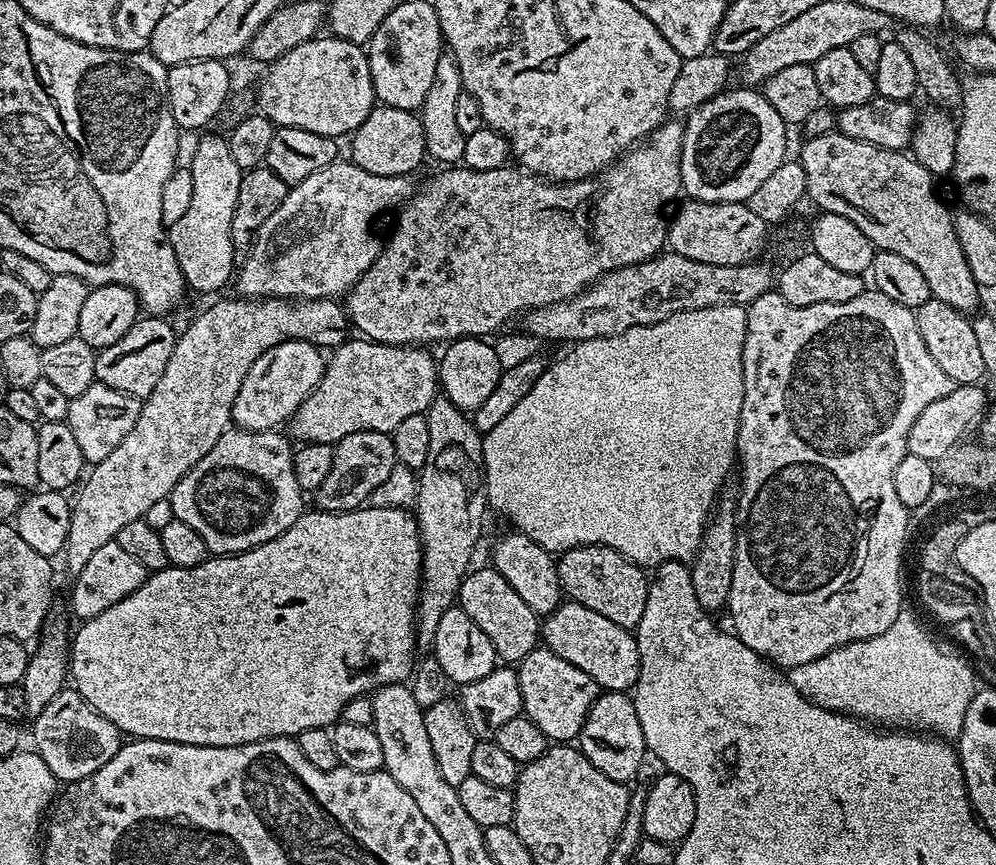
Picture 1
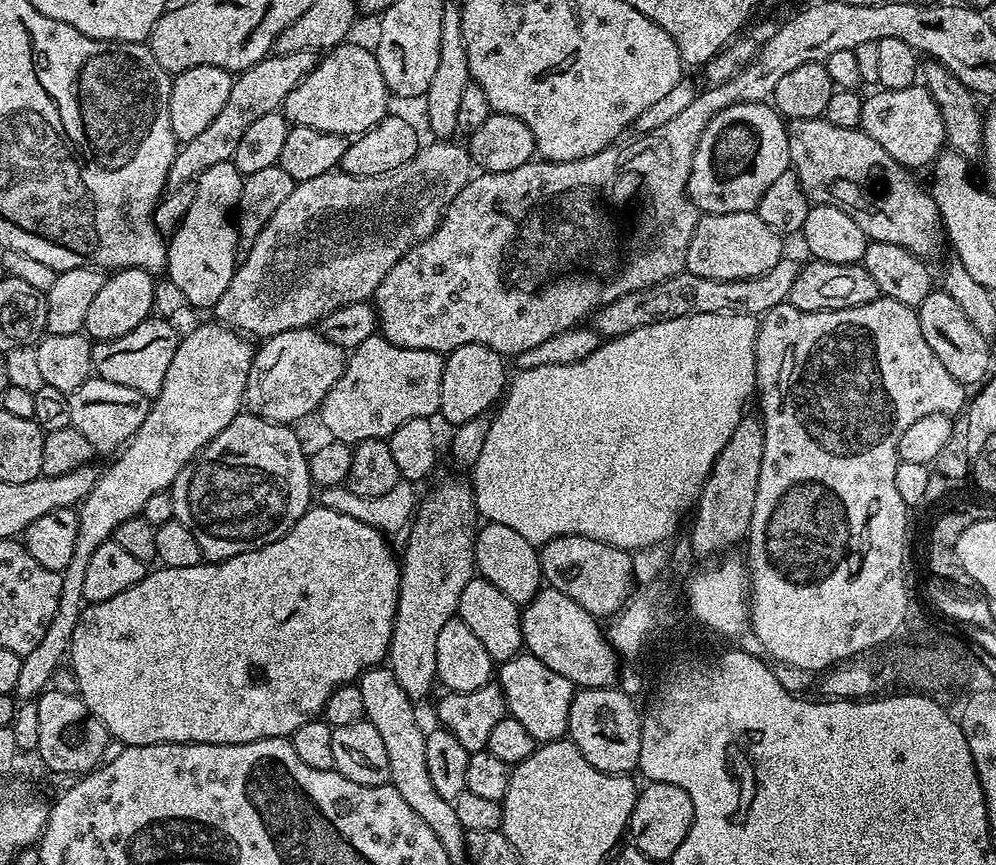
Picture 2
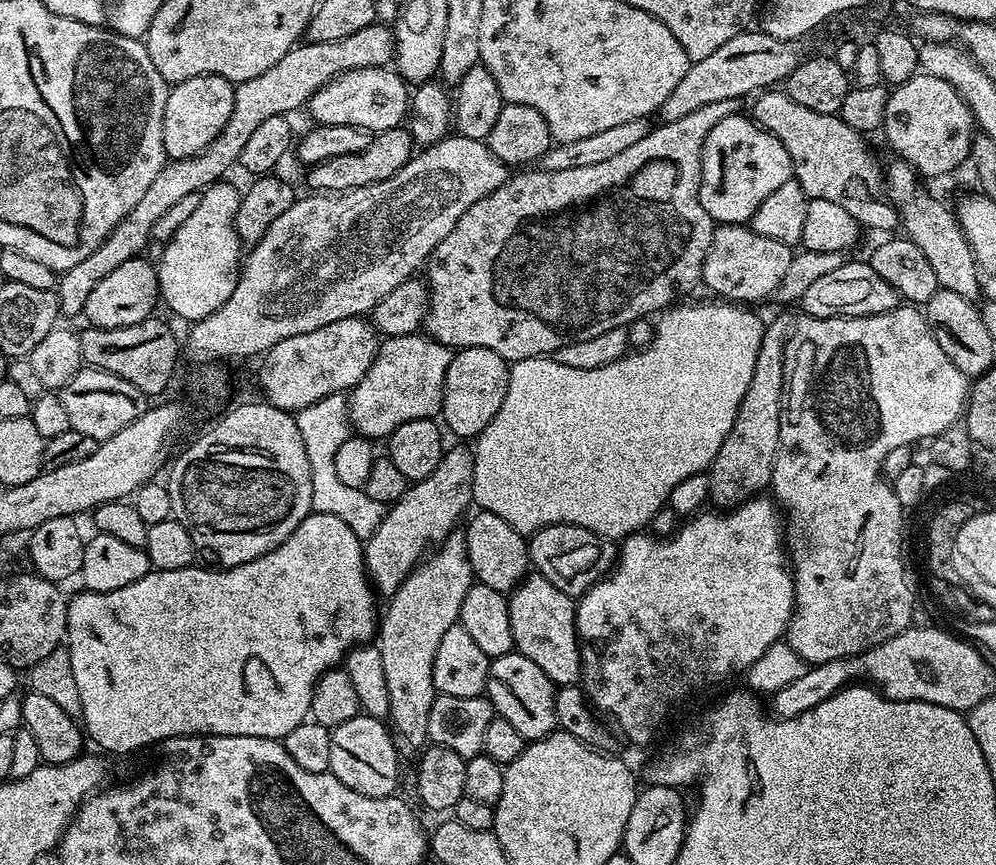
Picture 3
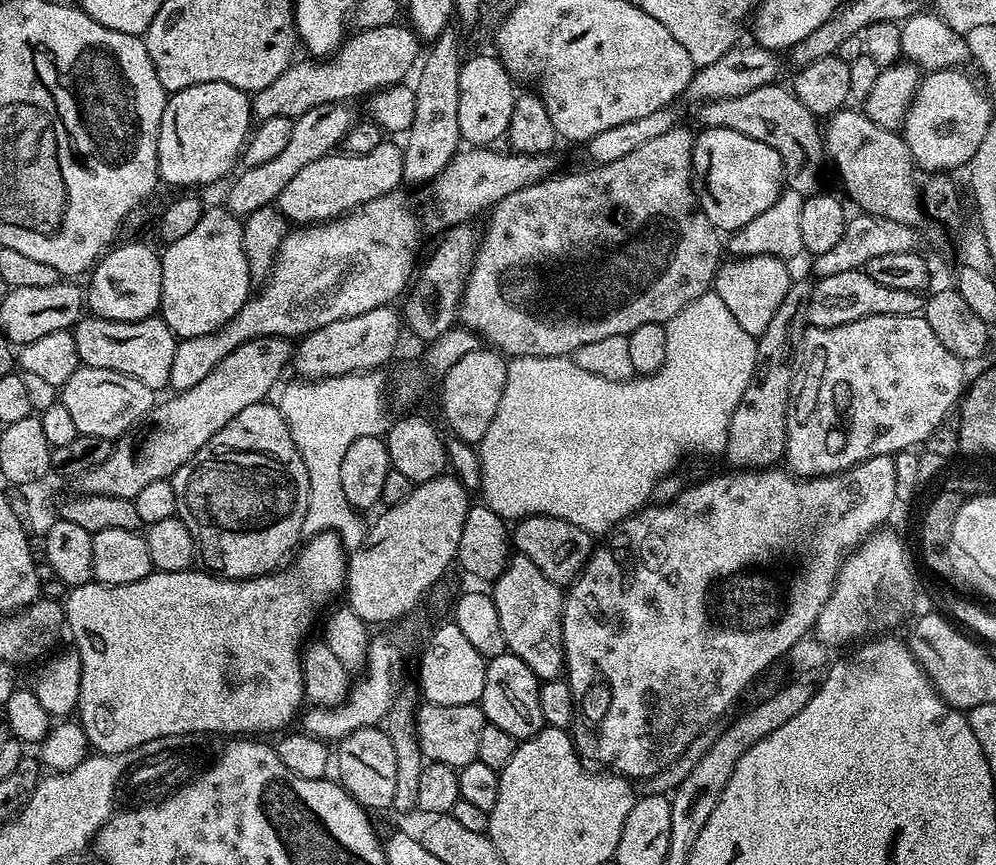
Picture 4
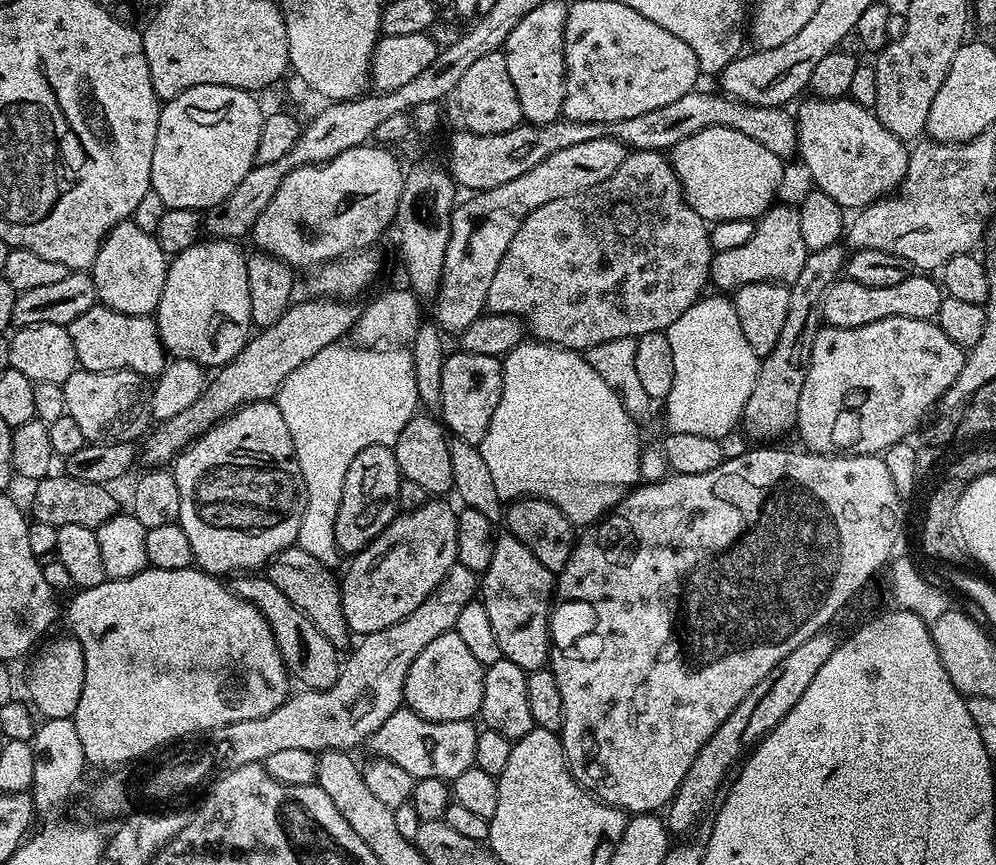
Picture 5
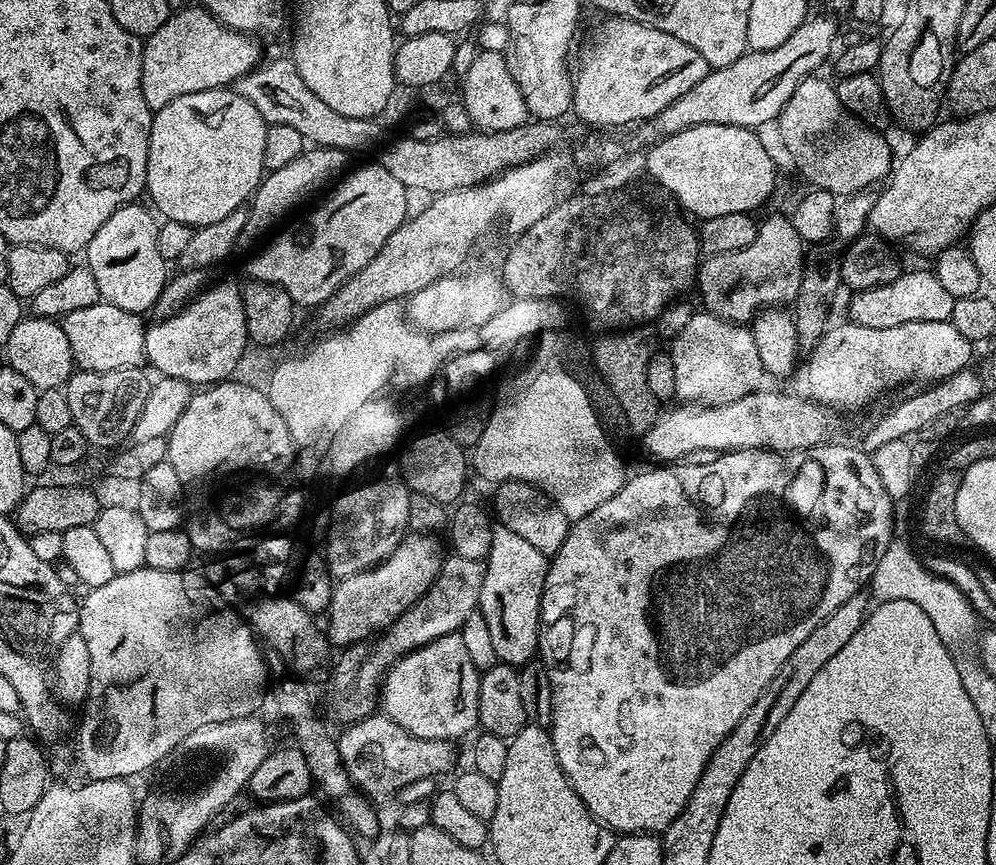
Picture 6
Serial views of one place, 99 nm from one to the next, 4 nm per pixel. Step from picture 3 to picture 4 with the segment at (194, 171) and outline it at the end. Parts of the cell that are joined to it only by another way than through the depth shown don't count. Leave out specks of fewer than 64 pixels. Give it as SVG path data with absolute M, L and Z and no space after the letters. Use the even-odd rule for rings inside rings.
M403 23L361 28L353 33L331 56L321 60L304 58L301 64L292 62L270 86L254 93L251 97L253 117L257 121L279 116L295 118L314 106L352 102L355 96L364 98L381 89L403 85L408 80L408 71L415 69L421 59L421 41L411 27Z

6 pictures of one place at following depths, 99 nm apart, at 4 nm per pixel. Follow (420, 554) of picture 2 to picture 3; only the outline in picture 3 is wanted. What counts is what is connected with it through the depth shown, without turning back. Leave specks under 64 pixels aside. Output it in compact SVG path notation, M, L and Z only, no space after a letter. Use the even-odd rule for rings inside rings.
M453 530L439 544L431 549L430 555L421 560L398 586L398 590L387 601L388 609L383 609L382 619L378 624L378 635L374 643L382 658L382 670L386 674L386 694L388 695L388 715L391 731L401 745L420 750L428 740L428 723L430 722L430 706L434 706L437 690L434 686L434 654L438 652L438 642L460 619L462 598L466 598L466 590L474 583L472 567L468 561L468 551L463 531Z

